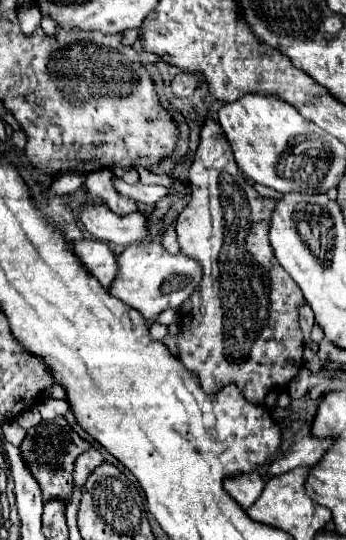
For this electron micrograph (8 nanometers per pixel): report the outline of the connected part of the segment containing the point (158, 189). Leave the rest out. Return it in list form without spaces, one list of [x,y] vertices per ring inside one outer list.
[[[117,179],[117,189],[121,189],[121,193],[129,193],[129,197],[133,197],[139,203],[147,203],[147,205],[155,205],[159,199],[163,199],[167,195],[167,187],[161,185],[127,185],[121,179]]]

